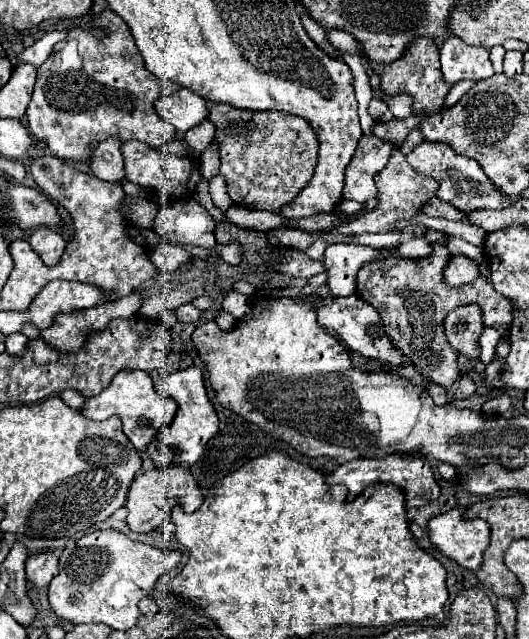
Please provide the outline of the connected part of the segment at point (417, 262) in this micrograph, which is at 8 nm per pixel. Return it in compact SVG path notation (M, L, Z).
M442 242L432 244L432 254L424 258L402 258L398 254L388 254L360 268L356 288L356 294L380 312L390 342L406 356L410 356L414 366L428 380L444 388L450 388L460 376L458 354L454 348L450 348L444 336L444 318L448 316L448 312L452 312L460 304L478 304L484 314L484 326L500 330L502 336L512 322L510 302L502 298L502 294L498 294L486 278L464 286L464 292L458 288L448 288L444 284L442 268L446 266L448 256L450 252Z

